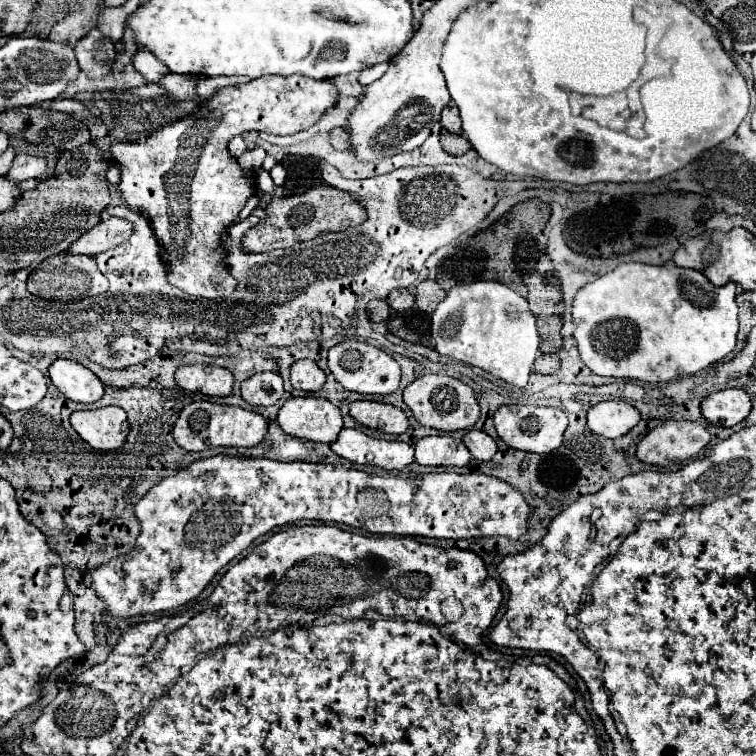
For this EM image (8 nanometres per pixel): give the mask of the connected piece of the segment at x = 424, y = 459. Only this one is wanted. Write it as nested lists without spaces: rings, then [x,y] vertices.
[[[421,437],[415,443],[415,461],[419,465],[455,465],[465,467],[471,461],[469,449],[453,437]]]

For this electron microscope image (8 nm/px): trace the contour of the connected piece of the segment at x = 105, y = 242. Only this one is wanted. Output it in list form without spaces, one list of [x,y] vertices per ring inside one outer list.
[[[109,217],[107,221],[97,223],[91,231],[87,231],[77,243],[69,247],[69,253],[83,255],[99,255],[111,247],[121,245],[133,233],[133,223],[121,217]]]

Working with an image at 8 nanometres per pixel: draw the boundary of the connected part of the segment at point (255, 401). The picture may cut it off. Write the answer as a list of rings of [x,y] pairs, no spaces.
[[[255,373],[241,383],[241,397],[251,405],[273,405],[283,395],[283,379],[277,373]]]

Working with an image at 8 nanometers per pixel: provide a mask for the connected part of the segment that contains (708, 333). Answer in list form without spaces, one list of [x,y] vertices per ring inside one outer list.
[[[673,261],[655,267],[655,265],[645,265],[645,263],[621,263],[617,265],[613,271],[597,277],[595,281],[587,283],[585,287],[581,287],[575,295],[573,301],[573,323],[575,323],[575,333],[573,337],[577,339],[577,347],[579,347],[579,355],[581,361],[597,375],[605,375],[605,377],[625,377],[625,379],[639,379],[645,383],[669,383],[681,375],[695,375],[697,371],[721,361],[723,357],[727,357],[733,349],[735,349],[735,339],[737,339],[737,303],[735,303],[735,293],[737,285],[735,283],[727,283],[723,287],[715,287],[703,273],[693,271],[693,269],[685,269],[685,267],[677,267]]]

